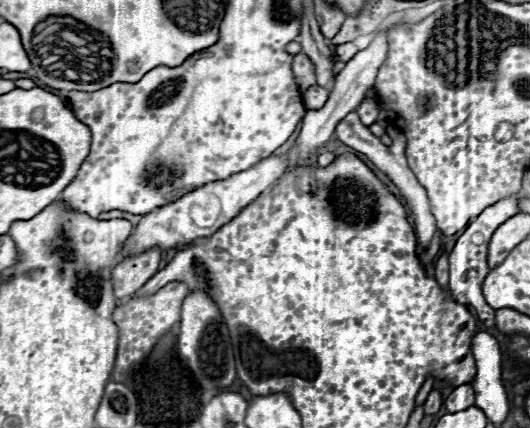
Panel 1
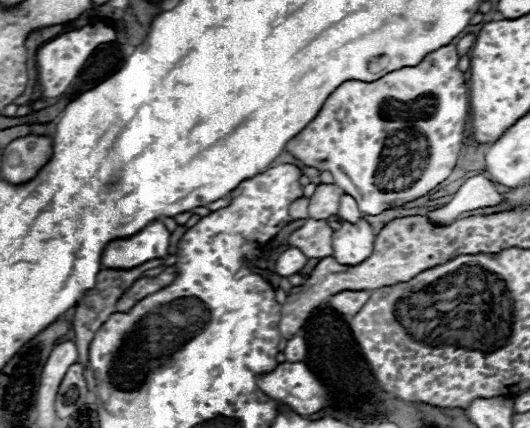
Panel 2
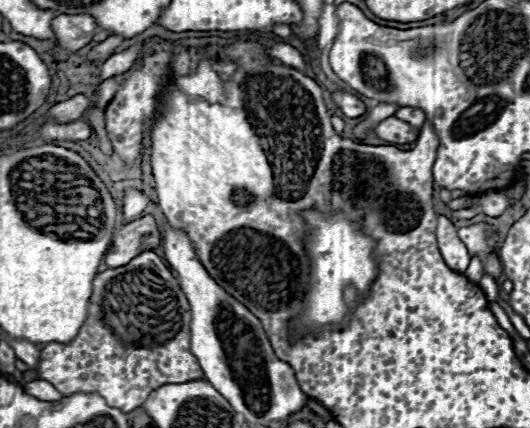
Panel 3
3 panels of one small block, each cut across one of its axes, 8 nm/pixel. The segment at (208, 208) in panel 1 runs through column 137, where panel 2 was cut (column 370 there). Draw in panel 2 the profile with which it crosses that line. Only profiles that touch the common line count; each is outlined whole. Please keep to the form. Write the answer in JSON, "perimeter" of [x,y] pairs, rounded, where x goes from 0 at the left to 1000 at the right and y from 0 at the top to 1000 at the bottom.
{"perimeter":[[[679,514],[675,523],[649,519],[642,537],[626,547],[626,603],[638,617],[672,621],[683,607],[691,607],[702,593],[706,579],[706,547],[691,514]]]}

